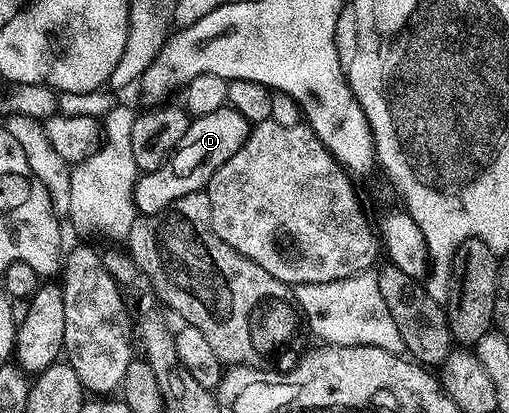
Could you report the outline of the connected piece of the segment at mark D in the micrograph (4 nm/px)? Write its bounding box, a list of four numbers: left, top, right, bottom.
[134,106,251,216]

